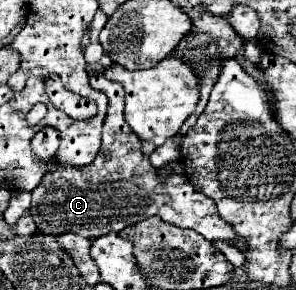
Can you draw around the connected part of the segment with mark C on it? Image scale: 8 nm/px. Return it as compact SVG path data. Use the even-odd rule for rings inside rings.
M91 77L91 83L109 99L101 149L89 165L49 167L51 171L45 173L41 185L33 189L29 209L37 223L37 231L49 235L75 233L95 239L111 231L119 233L127 225L157 215L171 225L195 229L207 241L221 239L233 243L233 229L219 217L213 199L195 191L185 175L169 173L167 177L159 177L159 171L149 163L149 157L141 153L141 141L123 119L123 87L105 77Z

